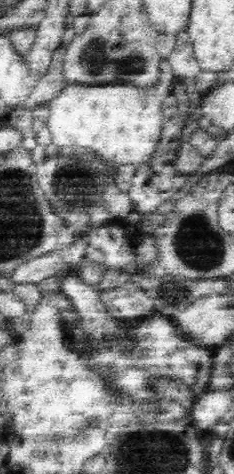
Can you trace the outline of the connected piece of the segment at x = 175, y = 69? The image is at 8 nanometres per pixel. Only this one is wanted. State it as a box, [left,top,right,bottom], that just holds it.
[166,32,205,82]

